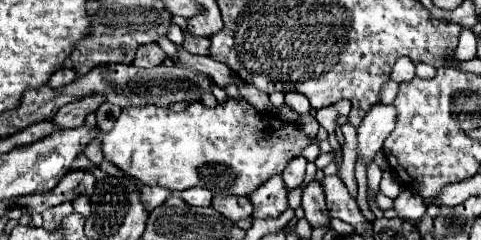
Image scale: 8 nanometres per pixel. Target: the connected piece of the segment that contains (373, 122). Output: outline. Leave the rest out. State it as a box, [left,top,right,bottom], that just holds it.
[356,104,396,164]

